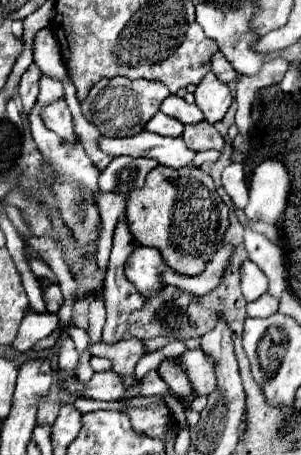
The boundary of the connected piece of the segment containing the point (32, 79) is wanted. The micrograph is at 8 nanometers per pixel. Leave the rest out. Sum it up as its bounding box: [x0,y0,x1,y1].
[18,64,40,114]

